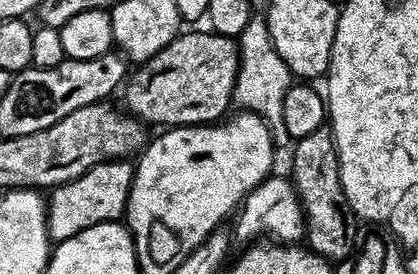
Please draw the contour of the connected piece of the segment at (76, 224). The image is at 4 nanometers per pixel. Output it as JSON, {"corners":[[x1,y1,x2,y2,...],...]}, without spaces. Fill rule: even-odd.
{"corners":[[113,158,110,162,101,162,88,168,88,172,84,172,79,178,53,187,49,191,46,203,46,231,50,234,51,243,57,244,68,240,72,236,76,236,76,232,84,232,84,228,92,228,101,222,119,221,126,212,126,201,132,188,134,168,135,163,133,161]]}

